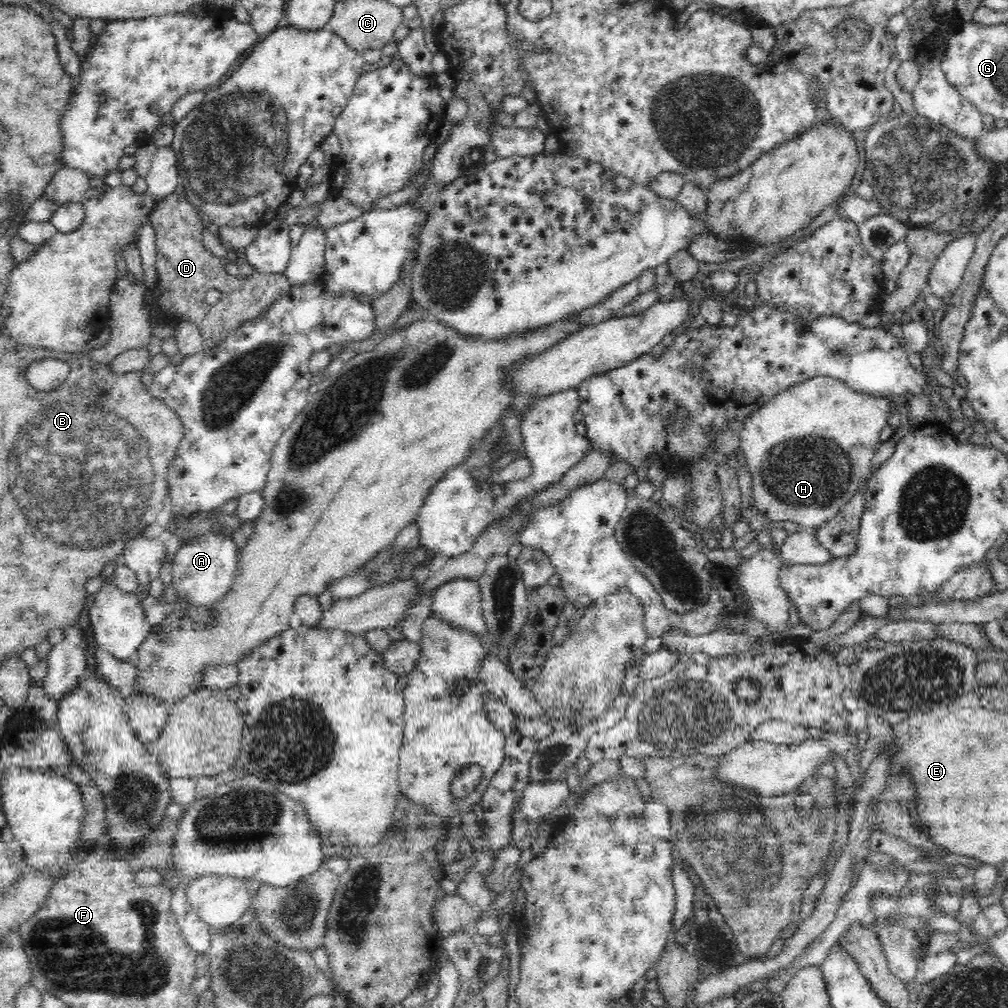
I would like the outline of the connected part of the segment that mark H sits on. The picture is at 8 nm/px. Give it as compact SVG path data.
M820 376L806 380L805 382L793 384L788 390L784 390L776 396L762 402L760 408L754 409L742 422L740 449L744 452L749 472L753 478L751 484L754 504L758 510L768 518L771 522L794 522L802 529L818 528L828 520L836 518L838 512L842 510L847 502L852 500L855 492L860 488L860 485L866 482L872 472L872 459L878 450L878 440L880 440L880 432L888 425L888 418L893 408L891 399L887 397L874 396L872 394L856 392L852 390L846 383L839 379L832 379L828 376Z

